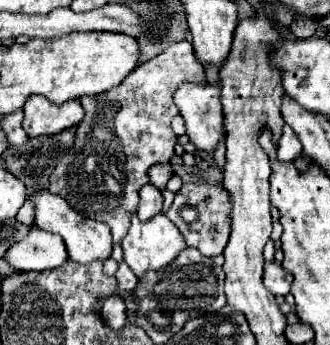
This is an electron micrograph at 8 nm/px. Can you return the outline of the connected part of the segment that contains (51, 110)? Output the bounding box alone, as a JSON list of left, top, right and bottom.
[23,96,83,136]

